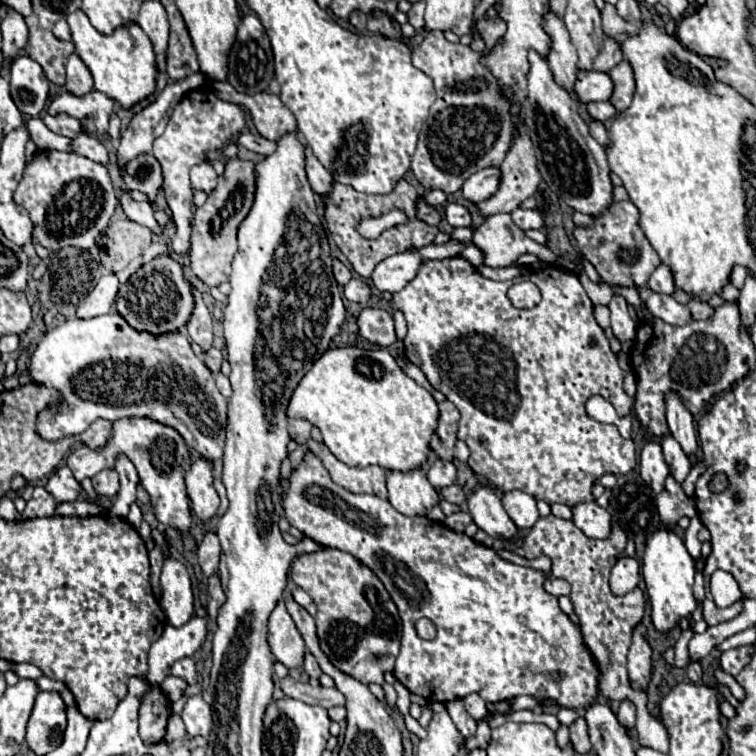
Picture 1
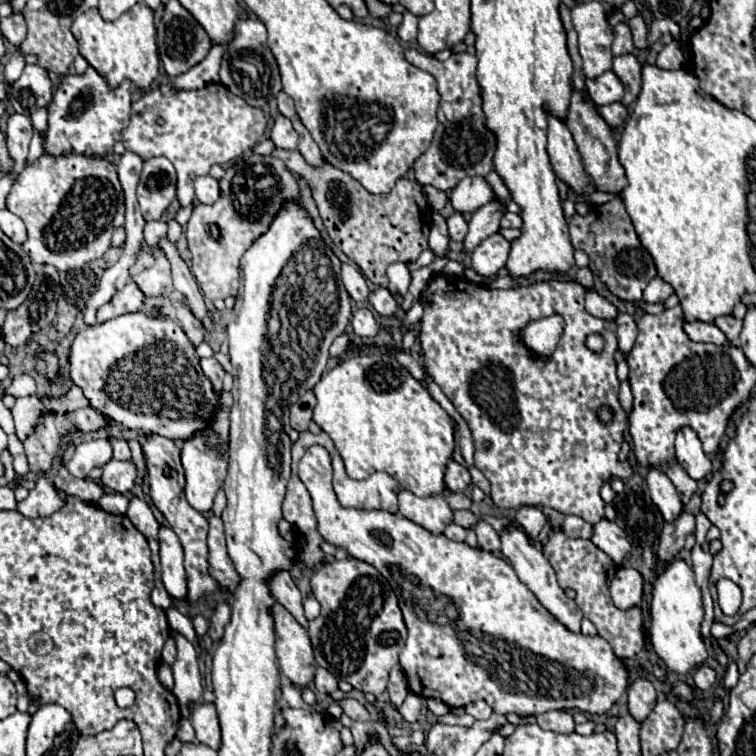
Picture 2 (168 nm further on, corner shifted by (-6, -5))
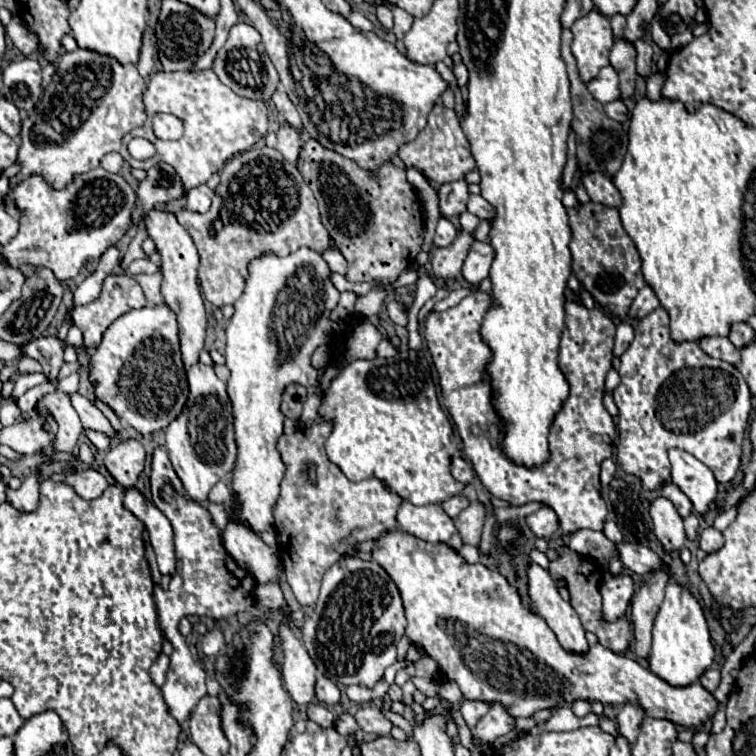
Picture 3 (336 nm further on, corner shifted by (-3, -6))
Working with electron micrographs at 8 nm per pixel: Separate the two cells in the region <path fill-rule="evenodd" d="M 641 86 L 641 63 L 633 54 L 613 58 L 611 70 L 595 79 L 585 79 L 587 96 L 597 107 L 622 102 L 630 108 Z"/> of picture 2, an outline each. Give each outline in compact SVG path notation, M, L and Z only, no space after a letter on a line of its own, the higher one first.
M620 55L620 57L613 58L613 66L611 71L622 82L624 88L624 95L621 102L630 108L635 103L641 91L641 63L633 55Z
M611 70L605 71L595 79L585 79L585 90L589 100L597 107L621 102L624 95L622 82Z

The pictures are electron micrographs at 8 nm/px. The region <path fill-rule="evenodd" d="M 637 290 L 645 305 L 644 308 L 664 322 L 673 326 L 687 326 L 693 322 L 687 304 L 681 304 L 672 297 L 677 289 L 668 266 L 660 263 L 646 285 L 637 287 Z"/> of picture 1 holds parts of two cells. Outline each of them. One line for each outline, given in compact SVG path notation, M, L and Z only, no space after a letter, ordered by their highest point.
M660 263L656 271L650 275L650 279L648 279L645 286L654 293L667 295L672 295L677 290L670 268L662 265L662 263Z
M646 286L637 287L645 309L673 326L687 326L693 322L687 304L677 302L672 295L654 293Z

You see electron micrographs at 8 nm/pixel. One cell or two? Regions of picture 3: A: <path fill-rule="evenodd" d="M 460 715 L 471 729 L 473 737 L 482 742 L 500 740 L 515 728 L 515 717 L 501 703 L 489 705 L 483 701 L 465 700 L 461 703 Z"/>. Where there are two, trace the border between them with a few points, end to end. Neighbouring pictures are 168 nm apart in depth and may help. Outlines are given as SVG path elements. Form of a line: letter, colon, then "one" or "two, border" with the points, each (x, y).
A: two, border (490, 705), (489, 709), (471, 729)

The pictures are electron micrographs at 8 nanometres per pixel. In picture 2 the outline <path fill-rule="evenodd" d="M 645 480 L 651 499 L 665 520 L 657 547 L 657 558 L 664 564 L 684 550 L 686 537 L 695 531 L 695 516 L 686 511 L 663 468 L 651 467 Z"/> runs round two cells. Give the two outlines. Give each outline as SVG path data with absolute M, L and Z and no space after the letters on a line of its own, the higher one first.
M651 467L646 475L651 499L663 515L665 522L675 522L684 508L676 487L663 468Z
M685 507L675 519L675 522L665 522L663 525L659 547L657 547L657 558L661 564L679 557L684 550L686 537L695 531L695 516L686 511Z

